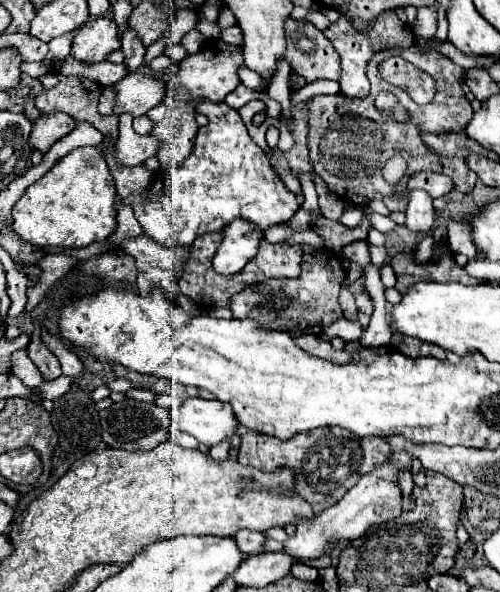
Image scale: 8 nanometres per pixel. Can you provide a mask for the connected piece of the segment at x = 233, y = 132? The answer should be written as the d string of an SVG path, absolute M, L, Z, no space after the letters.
M200 101L198 111L204 113L210 119L210 123L206 127L200 127L194 149L190 157L184 161L184 165L178 171L166 169L158 173L152 185L146 189L146 193L132 195L124 201L124 203L132 203L136 219L144 223L144 233L150 235L154 241L164 243L166 247L176 247L178 241L194 241L198 235L222 231L236 217L254 223L262 231L266 231L272 225L282 225L290 221L294 213L302 207L304 195L286 189L286 185L280 181L280 177L274 173L272 165L268 163L264 151L248 135L240 113L228 107L226 103L210 103L210 101Z

